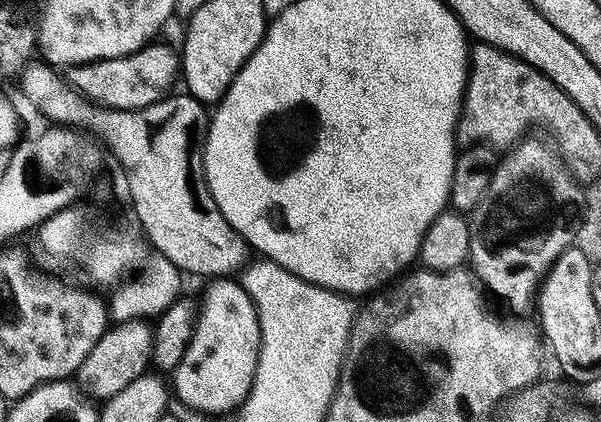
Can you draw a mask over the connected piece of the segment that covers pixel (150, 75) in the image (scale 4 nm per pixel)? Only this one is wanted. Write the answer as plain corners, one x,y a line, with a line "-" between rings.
149,44
124,57
72,65
66,70
65,80
92,105
104,105
106,109
144,109
168,96
172,92
171,84
181,73
180,54
159,44

